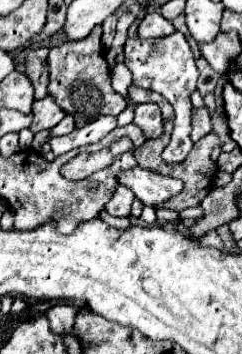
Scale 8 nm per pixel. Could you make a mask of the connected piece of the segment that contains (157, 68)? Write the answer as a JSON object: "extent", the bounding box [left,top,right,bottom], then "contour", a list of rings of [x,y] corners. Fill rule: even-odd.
{"extent":[125,31,199,163],"contour":[[[175,31],[167,39],[141,39],[141,37],[127,39],[125,65],[133,73],[135,85],[161,93],[173,105],[175,129],[173,129],[169,145],[163,151],[163,159],[167,163],[185,161],[187,153],[193,147],[193,141],[187,137],[191,133],[191,99],[189,99],[189,95],[191,95],[191,91],[197,89],[197,77],[199,77],[199,71],[195,67],[195,59],[193,59],[193,53],[191,53],[191,47],[189,47],[185,35]]]}

